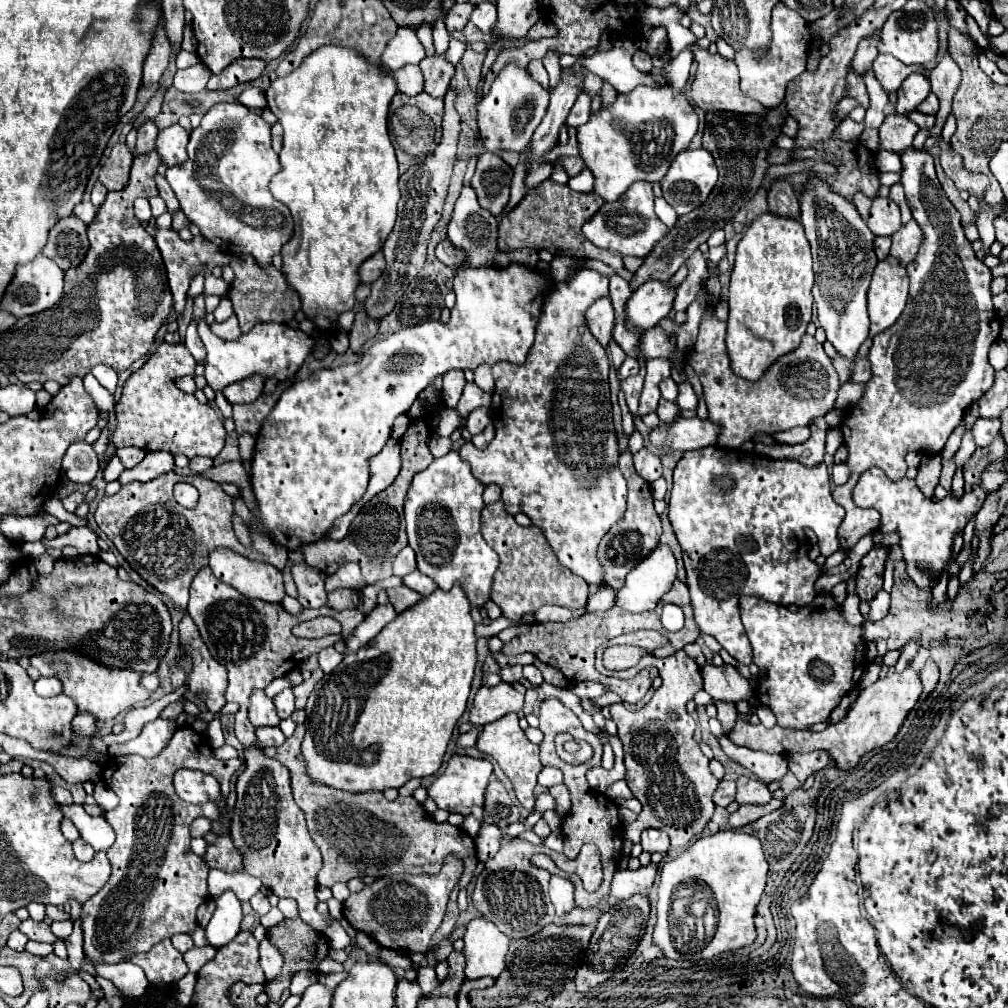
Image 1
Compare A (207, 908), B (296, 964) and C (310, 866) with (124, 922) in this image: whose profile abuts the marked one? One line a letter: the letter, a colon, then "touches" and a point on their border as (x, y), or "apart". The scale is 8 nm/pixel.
A: touches (197, 908)
B: apart
C: touches (238, 771)

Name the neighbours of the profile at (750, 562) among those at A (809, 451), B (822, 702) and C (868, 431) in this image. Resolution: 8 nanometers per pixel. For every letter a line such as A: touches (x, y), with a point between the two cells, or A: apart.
A: touches (787, 459)
B: touches (742, 621)
C: touches (841, 509)

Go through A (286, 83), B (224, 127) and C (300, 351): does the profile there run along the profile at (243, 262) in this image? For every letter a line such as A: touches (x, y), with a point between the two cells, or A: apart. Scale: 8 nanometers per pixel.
A: touches (293, 288)
B: touches (252, 258)
C: touches (264, 322)

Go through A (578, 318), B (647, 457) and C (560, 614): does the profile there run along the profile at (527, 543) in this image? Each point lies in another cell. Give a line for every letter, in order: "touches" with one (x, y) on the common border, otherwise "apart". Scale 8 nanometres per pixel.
A: touches (559, 560)
B: apart
C: touches (558, 606)

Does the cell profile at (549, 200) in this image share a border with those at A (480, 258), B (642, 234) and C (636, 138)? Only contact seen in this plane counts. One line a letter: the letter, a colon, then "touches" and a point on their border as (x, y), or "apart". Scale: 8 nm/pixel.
A: touches (497, 234)
B: touches (592, 242)
C: touches (599, 195)

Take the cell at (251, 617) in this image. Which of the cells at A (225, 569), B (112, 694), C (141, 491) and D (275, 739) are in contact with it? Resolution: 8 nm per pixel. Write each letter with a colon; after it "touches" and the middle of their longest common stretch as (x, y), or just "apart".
A: touches (238, 591)
B: apart
C: touches (190, 585)
D: touches (255, 735)

